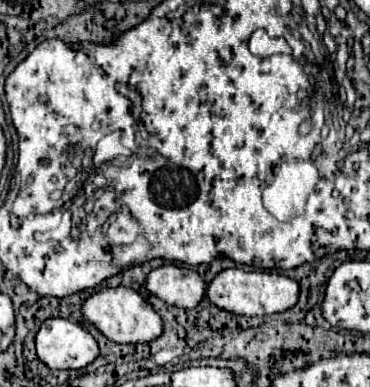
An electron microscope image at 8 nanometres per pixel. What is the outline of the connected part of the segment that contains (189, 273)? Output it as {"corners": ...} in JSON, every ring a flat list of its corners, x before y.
{"corners":[[164,264,150,270,144,286,166,304,176,304,180,308,196,308,206,292,206,282,196,270,176,264]]}

